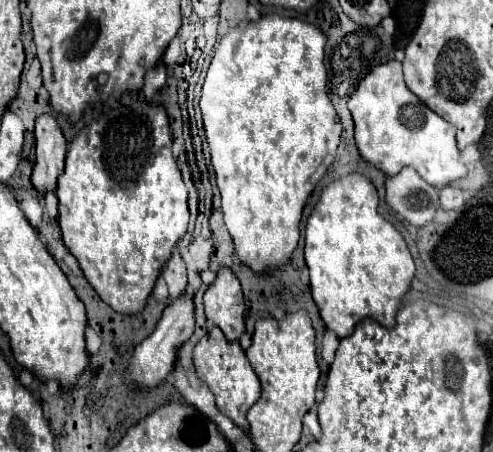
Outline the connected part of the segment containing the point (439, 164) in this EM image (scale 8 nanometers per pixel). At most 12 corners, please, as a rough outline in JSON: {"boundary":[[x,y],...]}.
{"boundary":[[373,67],[347,107],[369,165],[433,187],[465,177],[455,127]]}

